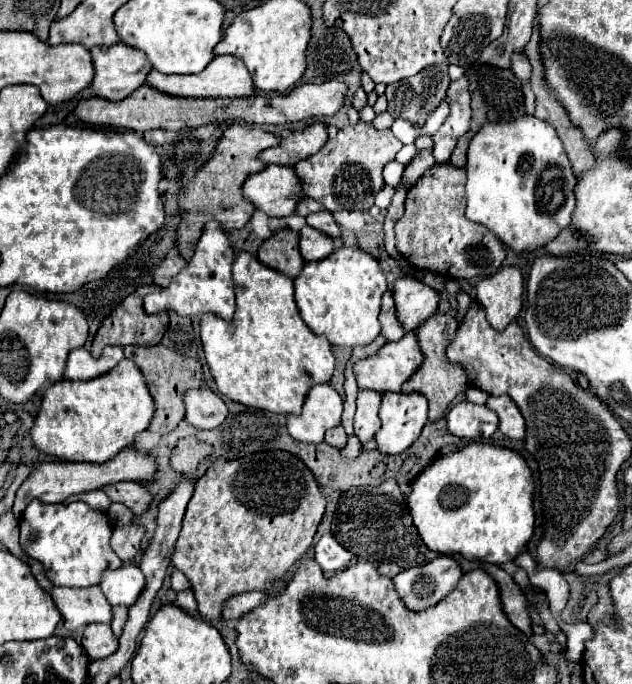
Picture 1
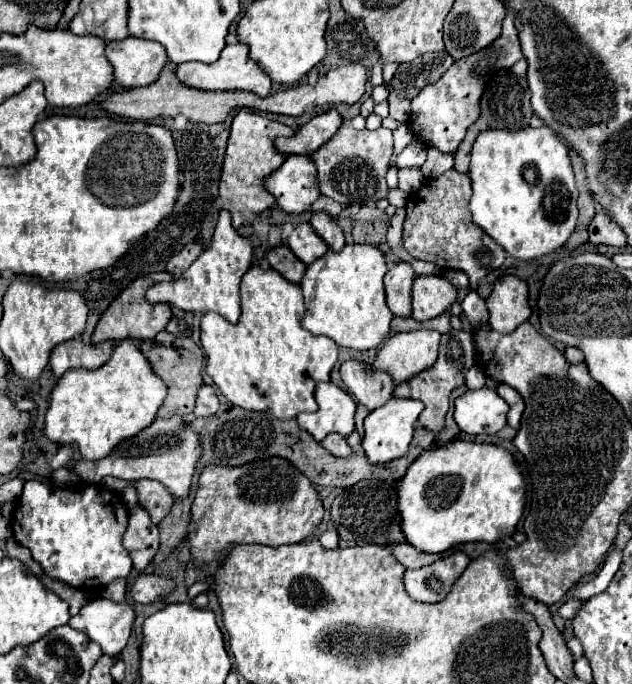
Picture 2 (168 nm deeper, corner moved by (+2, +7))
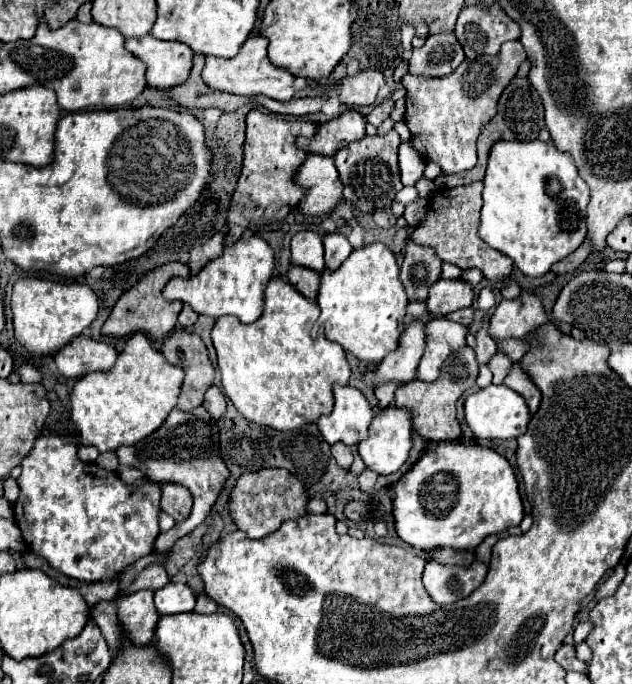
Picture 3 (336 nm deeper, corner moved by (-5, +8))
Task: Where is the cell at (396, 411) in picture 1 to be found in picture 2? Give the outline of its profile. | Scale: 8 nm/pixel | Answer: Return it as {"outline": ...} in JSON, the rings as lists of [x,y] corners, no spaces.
{"outline":[[[391,397],[385,405],[371,411],[365,417],[365,437],[361,441],[369,463],[387,463],[387,461],[403,457],[407,453],[407,447],[409,447],[411,439],[413,439],[415,421],[417,421],[421,411],[423,411],[421,401],[399,399],[399,397]]]}

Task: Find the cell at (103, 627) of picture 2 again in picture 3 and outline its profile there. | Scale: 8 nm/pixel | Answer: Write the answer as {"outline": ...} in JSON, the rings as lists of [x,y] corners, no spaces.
{"outline":[[[138,590],[136,594],[118,600],[118,620],[136,646],[144,646],[154,640],[158,618],[160,614],[154,608],[152,590]]]}

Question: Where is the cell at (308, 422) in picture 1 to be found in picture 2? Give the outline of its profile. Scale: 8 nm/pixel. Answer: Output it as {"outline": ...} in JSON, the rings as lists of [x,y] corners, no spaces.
{"outline":[[[317,383],[315,401],[319,409],[315,413],[299,413],[295,419],[301,429],[309,431],[315,441],[323,441],[329,433],[341,433],[347,437],[355,429],[355,403],[349,393],[337,385]]]}

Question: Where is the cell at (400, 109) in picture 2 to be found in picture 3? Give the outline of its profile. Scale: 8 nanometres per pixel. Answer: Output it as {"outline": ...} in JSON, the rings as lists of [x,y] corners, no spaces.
{"outline":[[[404,22],[401,26],[401,43],[404,48],[405,57],[407,57],[411,49],[413,49],[411,41],[414,35],[415,31],[413,27],[410,24]]]}

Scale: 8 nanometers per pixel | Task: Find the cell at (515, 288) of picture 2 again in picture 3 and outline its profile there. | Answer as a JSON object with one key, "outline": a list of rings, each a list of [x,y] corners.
{"outline":[[[522,292],[520,298],[504,300],[494,308],[488,336],[492,340],[508,340],[508,338],[524,340],[528,334],[532,334],[538,326],[546,322],[548,318],[544,314],[538,296]]]}

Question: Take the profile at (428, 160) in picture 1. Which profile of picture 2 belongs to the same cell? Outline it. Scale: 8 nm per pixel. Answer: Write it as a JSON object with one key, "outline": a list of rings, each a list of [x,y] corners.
{"outline":[[[417,167],[399,169],[399,189],[405,193],[415,193],[425,183],[425,175]]]}

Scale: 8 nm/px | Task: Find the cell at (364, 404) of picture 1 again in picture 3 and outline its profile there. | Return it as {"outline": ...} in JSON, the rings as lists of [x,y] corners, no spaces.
{"outline":[[[412,320],[402,336],[400,336],[400,346],[386,354],[386,358],[378,364],[374,372],[366,372],[362,380],[368,386],[376,386],[382,382],[410,382],[416,378],[416,368],[422,358],[424,346],[426,346],[426,322],[424,320]]]}

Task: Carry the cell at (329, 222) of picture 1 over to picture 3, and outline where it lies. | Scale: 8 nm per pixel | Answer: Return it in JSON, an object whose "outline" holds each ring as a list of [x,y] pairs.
{"outline":[[[326,234],[324,238],[324,250],[326,250],[326,268],[328,270],[338,270],[338,266],[350,256],[352,246],[346,236],[342,234]]]}

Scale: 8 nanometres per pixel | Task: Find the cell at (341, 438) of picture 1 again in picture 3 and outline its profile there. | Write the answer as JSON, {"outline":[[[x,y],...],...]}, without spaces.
{"outline":[[[342,442],[334,444],[334,446],[332,446],[332,456],[336,458],[336,462],[338,462],[340,468],[350,470],[350,466],[352,466],[352,462],[354,462],[354,454],[352,454],[352,448],[350,448],[350,446],[346,446],[346,444],[342,444]]]}

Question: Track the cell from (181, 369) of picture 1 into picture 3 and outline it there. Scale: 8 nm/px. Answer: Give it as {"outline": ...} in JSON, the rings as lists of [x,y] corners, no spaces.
{"outline":[[[176,330],[162,344],[162,354],[170,364],[184,366],[186,378],[180,392],[178,408],[194,410],[202,404],[204,392],[214,382],[214,366],[202,338],[188,330]]]}

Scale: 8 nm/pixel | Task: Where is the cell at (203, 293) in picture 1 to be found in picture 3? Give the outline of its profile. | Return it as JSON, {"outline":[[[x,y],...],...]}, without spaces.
{"outline":[[[250,236],[246,240],[238,240],[232,246],[224,248],[224,254],[210,262],[198,276],[189,279],[172,278],[162,296],[166,300],[180,300],[190,304],[196,314],[220,318],[226,314],[236,316],[244,324],[252,324],[262,316],[264,288],[270,282],[274,272],[274,252],[266,240],[260,236]]]}

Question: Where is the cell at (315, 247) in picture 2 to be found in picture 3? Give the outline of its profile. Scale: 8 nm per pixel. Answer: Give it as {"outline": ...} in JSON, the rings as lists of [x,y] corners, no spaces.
{"outline":[[[298,232],[292,238],[292,264],[322,272],[324,266],[324,246],[318,232]]]}

